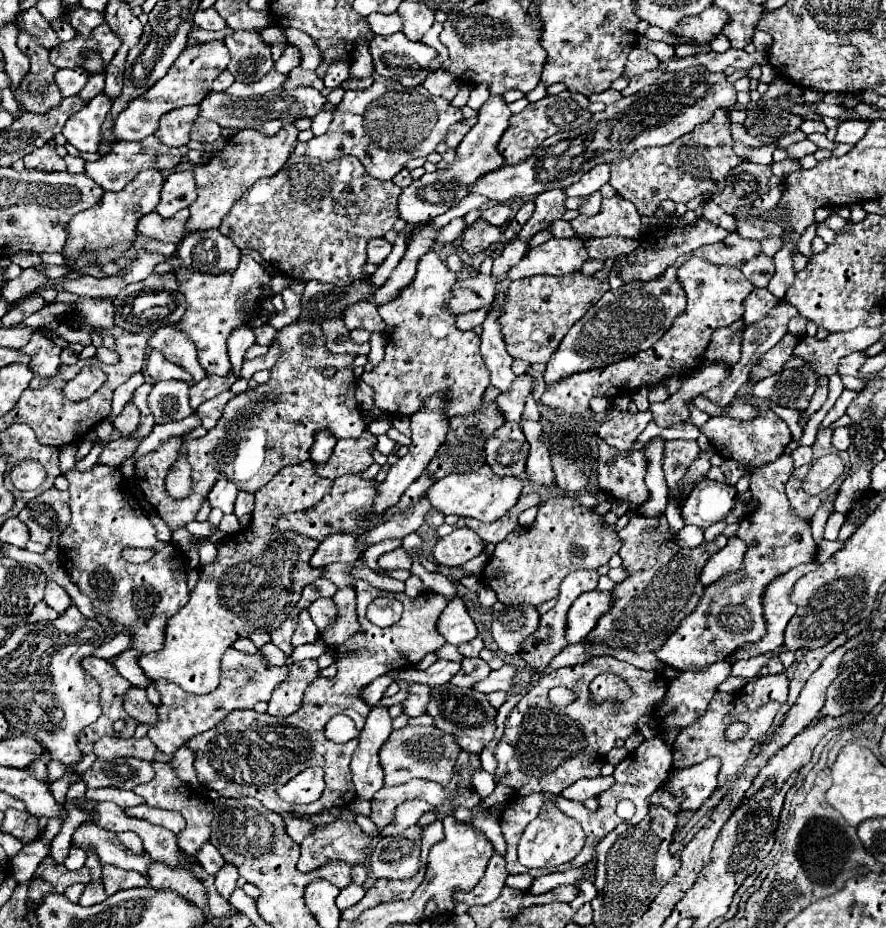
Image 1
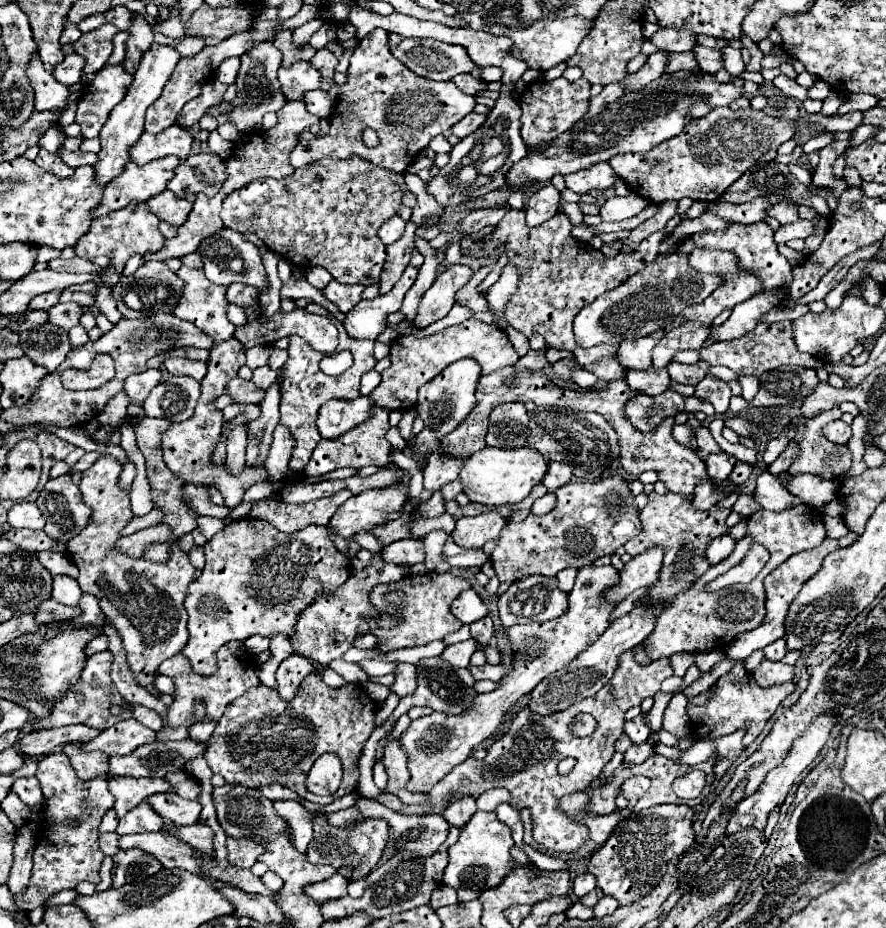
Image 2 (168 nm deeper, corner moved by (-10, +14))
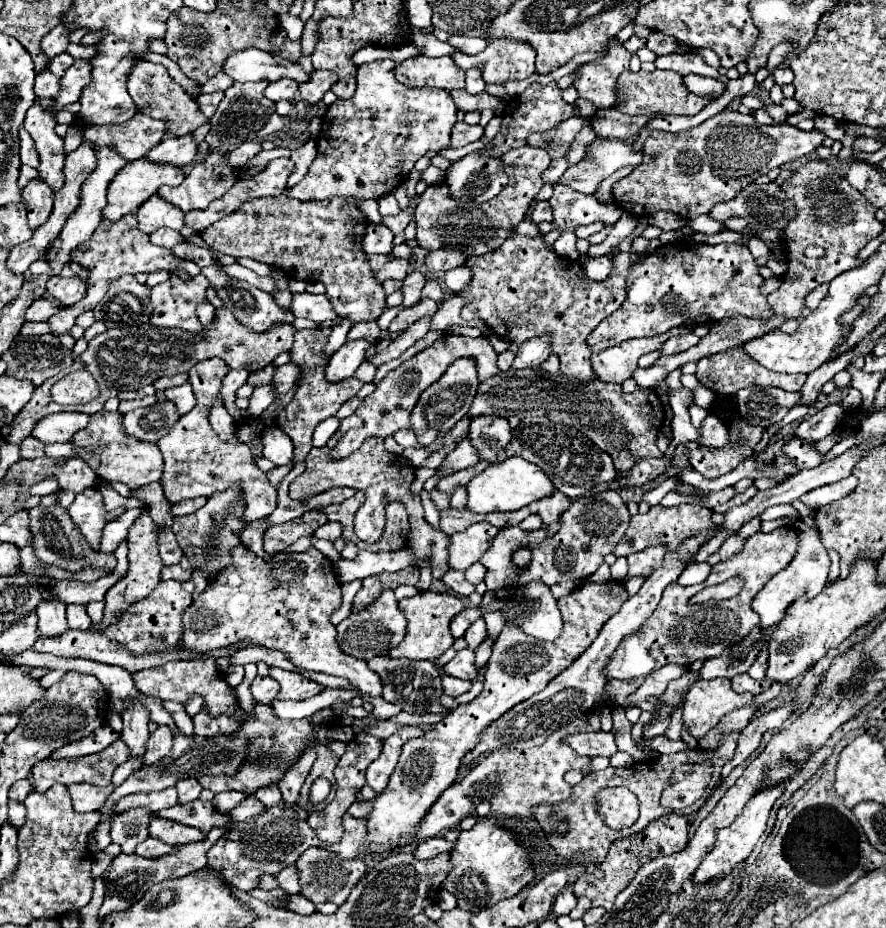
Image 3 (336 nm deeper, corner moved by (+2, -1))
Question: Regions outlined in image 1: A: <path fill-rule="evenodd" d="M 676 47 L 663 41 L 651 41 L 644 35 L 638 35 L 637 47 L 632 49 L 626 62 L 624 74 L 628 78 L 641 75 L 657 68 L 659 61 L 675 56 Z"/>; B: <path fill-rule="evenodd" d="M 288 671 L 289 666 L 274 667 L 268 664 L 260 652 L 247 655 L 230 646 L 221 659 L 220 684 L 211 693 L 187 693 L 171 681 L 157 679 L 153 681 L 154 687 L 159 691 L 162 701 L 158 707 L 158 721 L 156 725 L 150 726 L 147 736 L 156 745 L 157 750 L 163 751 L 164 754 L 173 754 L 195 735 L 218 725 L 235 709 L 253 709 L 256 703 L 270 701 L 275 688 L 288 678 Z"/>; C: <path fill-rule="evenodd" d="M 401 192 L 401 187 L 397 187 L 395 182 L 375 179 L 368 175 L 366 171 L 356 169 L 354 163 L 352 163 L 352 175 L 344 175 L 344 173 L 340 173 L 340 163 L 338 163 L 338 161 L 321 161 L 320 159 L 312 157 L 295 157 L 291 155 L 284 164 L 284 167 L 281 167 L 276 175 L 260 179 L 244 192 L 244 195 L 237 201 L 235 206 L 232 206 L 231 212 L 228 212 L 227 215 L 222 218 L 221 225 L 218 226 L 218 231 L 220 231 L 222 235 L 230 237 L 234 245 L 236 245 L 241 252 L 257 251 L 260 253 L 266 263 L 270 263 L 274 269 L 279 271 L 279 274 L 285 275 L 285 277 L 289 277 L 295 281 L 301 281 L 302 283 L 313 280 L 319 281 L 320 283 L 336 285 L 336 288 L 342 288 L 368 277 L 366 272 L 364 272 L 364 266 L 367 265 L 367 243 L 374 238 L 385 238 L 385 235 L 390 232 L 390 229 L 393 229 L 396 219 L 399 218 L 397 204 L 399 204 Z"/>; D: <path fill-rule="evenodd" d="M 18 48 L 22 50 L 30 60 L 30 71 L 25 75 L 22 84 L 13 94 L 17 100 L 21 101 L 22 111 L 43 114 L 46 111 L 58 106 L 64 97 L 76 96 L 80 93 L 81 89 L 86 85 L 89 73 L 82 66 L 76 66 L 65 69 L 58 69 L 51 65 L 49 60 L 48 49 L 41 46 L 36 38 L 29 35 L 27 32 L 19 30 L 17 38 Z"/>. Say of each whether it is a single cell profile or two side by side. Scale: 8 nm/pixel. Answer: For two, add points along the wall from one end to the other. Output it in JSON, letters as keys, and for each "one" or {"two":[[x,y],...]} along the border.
{"A":{"two":[[637,47],[640,46],[649,50],[659,60]]},"B":"one","C":"one","D":{"two":[[58,69],[53,75],[53,81],[62,98]]}}

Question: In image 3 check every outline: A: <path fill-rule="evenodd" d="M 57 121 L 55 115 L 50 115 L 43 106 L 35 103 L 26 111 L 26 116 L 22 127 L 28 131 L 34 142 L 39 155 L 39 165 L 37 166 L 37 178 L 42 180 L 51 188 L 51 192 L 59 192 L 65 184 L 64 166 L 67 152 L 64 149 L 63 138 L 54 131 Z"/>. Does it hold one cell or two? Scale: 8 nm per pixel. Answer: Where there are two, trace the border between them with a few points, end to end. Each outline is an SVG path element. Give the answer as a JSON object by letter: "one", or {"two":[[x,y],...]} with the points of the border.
{"A":"one"}

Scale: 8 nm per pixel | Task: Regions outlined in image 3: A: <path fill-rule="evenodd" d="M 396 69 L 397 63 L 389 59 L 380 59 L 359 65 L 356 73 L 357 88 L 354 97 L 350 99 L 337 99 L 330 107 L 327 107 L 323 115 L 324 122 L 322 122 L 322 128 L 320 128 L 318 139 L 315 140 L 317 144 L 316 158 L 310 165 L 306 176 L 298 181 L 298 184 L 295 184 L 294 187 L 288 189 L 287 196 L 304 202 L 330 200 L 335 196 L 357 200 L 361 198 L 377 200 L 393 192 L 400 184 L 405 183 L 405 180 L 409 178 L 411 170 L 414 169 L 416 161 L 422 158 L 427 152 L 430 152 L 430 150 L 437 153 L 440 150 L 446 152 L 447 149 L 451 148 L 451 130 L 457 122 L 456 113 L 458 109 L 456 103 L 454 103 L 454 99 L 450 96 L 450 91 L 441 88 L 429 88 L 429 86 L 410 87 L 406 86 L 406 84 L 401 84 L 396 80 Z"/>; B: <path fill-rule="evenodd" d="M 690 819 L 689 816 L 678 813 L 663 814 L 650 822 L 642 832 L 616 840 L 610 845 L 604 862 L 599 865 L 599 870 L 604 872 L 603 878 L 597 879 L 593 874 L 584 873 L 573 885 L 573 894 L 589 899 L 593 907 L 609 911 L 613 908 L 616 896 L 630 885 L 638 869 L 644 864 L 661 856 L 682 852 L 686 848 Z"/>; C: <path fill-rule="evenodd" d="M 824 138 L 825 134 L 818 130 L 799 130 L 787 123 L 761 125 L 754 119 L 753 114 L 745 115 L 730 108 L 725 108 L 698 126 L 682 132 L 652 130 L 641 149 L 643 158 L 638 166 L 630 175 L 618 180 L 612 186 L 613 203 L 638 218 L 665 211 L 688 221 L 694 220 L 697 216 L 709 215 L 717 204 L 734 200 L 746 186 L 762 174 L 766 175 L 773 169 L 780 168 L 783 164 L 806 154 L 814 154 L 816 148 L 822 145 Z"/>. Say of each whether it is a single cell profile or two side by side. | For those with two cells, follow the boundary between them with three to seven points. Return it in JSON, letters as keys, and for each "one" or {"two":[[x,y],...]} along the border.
{"A":"one","B":"one","C":"one"}

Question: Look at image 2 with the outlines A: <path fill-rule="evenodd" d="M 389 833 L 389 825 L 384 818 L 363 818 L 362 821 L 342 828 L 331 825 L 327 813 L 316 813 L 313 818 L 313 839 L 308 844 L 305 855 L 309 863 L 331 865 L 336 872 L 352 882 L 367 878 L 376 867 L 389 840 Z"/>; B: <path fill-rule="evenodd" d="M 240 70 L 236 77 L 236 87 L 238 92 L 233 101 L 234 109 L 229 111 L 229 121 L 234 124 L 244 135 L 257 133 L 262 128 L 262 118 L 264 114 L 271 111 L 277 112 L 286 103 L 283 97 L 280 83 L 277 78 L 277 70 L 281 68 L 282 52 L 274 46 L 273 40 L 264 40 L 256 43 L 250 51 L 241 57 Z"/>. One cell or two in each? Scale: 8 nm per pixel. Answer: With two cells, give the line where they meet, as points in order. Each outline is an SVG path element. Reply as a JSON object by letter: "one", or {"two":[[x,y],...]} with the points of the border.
{"A":"one","B":"one"}

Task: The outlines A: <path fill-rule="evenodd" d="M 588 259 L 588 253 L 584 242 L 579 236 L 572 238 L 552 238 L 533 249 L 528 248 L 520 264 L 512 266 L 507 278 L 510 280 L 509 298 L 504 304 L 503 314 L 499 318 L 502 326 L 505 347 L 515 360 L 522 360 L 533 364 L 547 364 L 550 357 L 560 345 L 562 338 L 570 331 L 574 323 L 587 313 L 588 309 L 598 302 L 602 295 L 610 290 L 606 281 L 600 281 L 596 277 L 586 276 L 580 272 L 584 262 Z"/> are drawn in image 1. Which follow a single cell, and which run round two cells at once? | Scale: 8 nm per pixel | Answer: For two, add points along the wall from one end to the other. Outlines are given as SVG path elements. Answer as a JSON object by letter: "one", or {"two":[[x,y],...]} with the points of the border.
{"A":{"two":[[578,270],[573,270],[568,274],[558,277],[550,274],[534,274],[510,281]]}}

